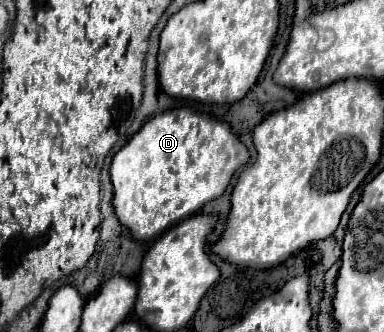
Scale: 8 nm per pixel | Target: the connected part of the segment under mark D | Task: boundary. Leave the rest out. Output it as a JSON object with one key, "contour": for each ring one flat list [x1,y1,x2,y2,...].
{"contour":[[191,109,163,111,151,117,111,161,115,215,125,227,129,227,135,239,153,241,173,223,195,215,205,203,221,197,235,171,241,169,249,161,249,157,251,155,247,147,239,141,227,121,199,115]]}

